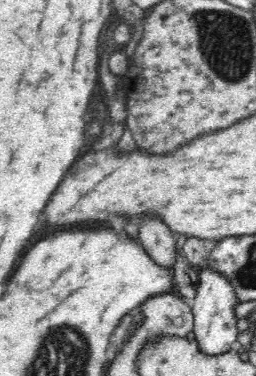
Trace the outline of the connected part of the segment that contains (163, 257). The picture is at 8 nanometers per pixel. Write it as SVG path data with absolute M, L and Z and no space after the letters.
M143 217L143 219L139 219L139 241L141 241L145 253L149 253L149 257L153 257L153 261L157 261L157 265L167 268L172 281L177 254L175 252L176 241L173 239L169 227L159 219Z

